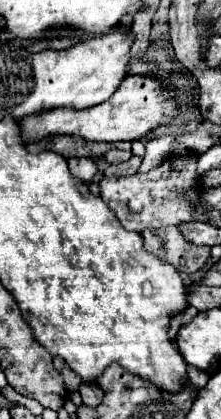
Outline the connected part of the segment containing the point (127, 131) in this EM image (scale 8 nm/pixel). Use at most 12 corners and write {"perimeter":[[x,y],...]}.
{"perimeter":[[127,76],[95,108],[57,108],[19,122],[21,142],[71,134],[141,140],[177,118],[149,76]]}

